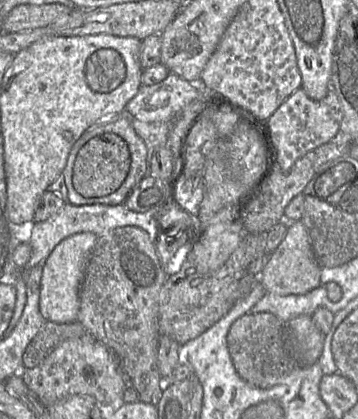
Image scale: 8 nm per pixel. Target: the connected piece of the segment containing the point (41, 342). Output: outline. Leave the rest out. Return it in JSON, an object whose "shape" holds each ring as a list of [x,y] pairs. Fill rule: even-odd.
{"shape":[[[46,321],[23,354],[23,369],[38,366],[63,342],[87,334],[90,333],[77,321],[64,324]]]}

